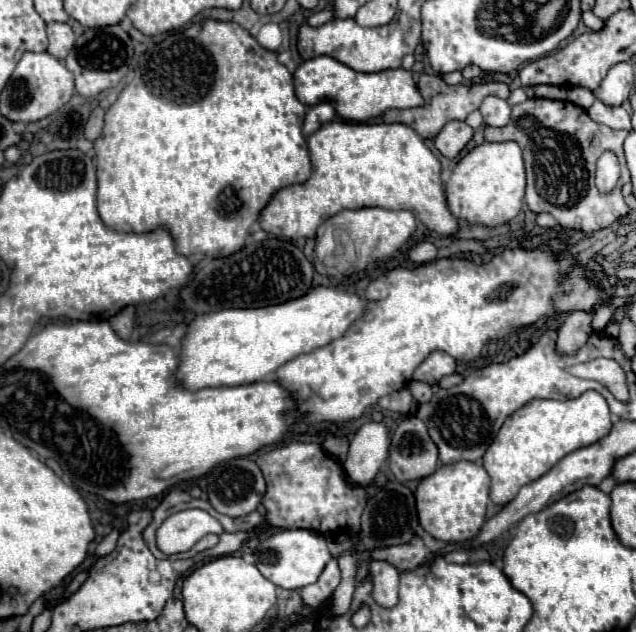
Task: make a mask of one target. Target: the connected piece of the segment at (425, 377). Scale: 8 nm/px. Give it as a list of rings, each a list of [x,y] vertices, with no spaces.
[[[433,351],[413,373],[413,381],[435,385],[443,375],[455,373],[455,359],[443,351]]]

